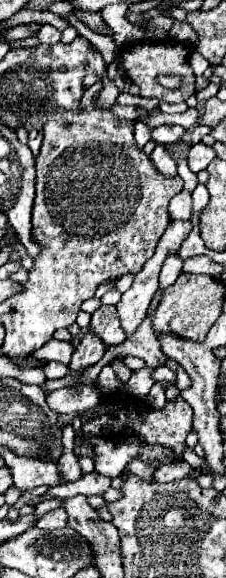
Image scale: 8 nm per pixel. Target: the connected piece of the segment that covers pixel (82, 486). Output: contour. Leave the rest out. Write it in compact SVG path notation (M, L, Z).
M91 472L91 474L83 474L83 478L77 480L77 482L69 482L69 484L63 484L63 486L49 488L47 496L71 498L75 494L85 494L85 496L105 494L109 486L111 486L111 480L107 476L99 476L97 472Z

